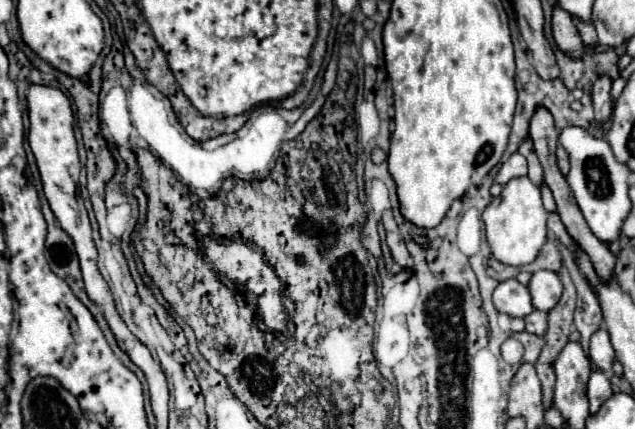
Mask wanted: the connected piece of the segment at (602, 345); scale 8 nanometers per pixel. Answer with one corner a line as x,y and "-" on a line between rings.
599,328
593,336
591,336
591,342
589,342
589,356
591,356
591,362
603,370
605,374
611,374
611,364
615,360
615,352
613,352
613,346
611,346
611,340
609,340
609,334
605,328

